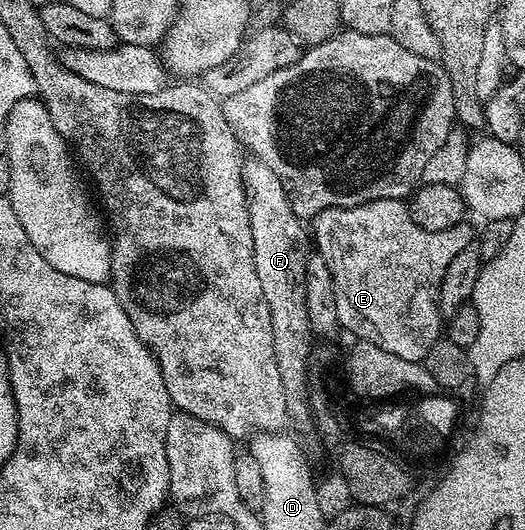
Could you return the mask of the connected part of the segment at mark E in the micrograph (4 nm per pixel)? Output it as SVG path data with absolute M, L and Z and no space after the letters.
M399 198L375 200L362 206L327 208L323 212L319 212L317 217L312 219L311 234L315 239L316 253L320 254L322 260L327 264L327 268L331 272L331 280L335 284L335 300L337 301L340 325L344 329L346 326L357 337L357 340L360 340L362 343L378 346L383 352L391 352L391 356L399 356L399 360L421 362L427 356L431 344L437 342L443 330L443 315L441 313L441 306L437 302L439 300L439 288L443 280L443 272L447 272L447 264L451 264L451 259L459 256L459 252L463 252L463 248L474 245L475 230L472 230L469 225L468 221L463 221L455 224L455 228L447 228L447 232L427 232L423 228L419 228L419 224L415 224L415 220L411 220L408 205Z

